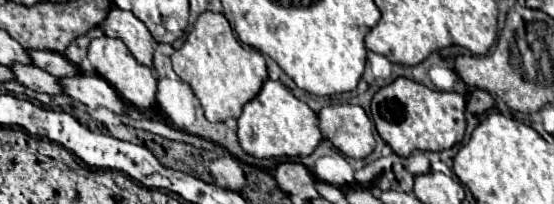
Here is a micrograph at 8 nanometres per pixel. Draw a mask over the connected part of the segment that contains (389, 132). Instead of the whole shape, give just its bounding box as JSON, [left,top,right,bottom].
[371,78,465,156]

